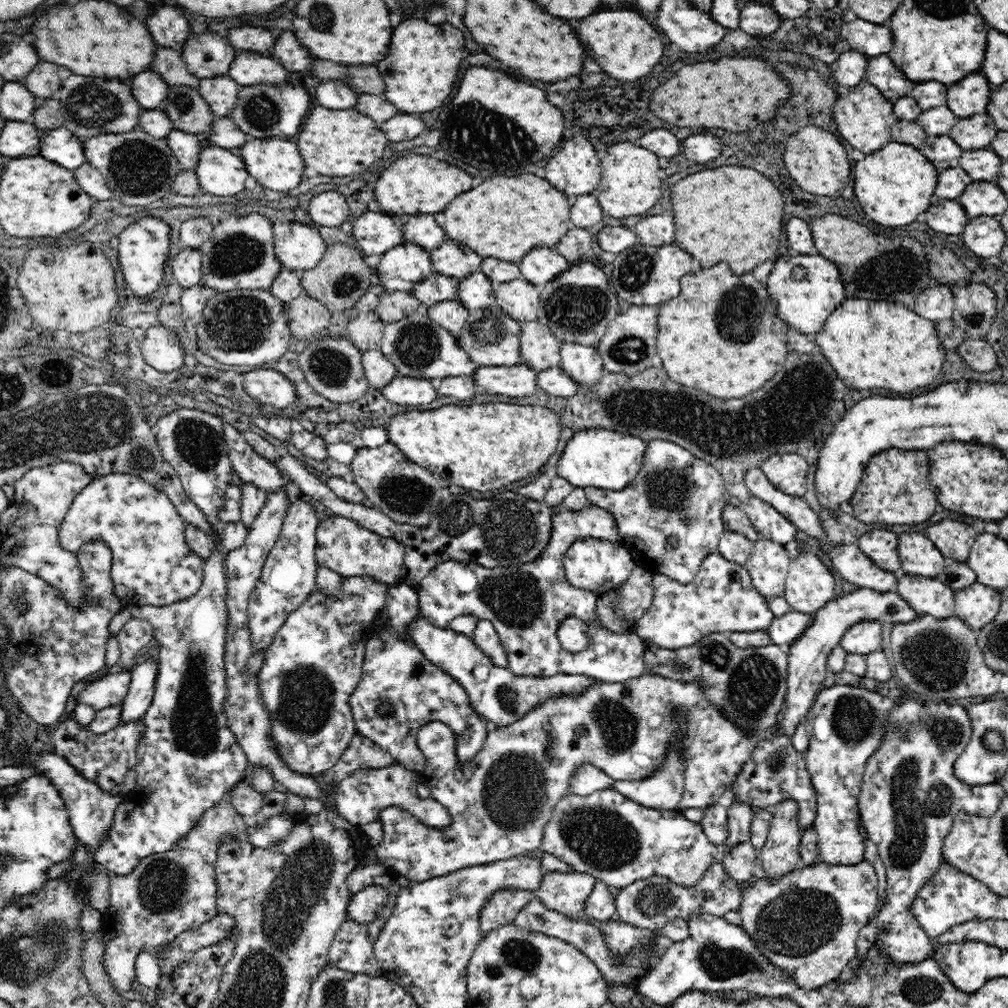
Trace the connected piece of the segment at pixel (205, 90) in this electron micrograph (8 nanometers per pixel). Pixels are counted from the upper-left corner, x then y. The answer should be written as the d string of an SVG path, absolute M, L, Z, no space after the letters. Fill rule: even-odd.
M225 75L200 79L197 91L208 102L209 109L219 118L230 116L240 89L241 86L236 81Z

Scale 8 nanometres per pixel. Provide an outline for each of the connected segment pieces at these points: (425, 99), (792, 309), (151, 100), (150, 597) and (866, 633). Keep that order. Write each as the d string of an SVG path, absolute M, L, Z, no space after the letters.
M404 20L392 36L388 56L378 62L386 82L386 98L400 110L422 114L438 108L458 82L458 68L464 58L464 36L450 24L434 26L426 20Z
M822 255L782 256L768 276L766 288L775 303L776 316L786 323L787 328L814 336L822 330L826 319L844 300L844 284L835 262Z
M142 72L130 80L130 88L133 97L144 110L154 110L161 108L170 86L158 74Z
M112 473L98 477L76 496L57 528L62 548L75 555L88 541L104 541L112 551L111 579L114 594L126 606L152 605L163 607L190 598L201 587L205 560L194 553L185 539L187 523L177 508L154 485L128 473Z
M862 621L850 626L839 645L850 654L867 655L882 650L881 621Z

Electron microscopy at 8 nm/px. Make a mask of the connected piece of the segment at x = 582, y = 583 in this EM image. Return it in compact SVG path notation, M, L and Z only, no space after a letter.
M580 538L568 548L563 562L564 574L573 587L602 594L627 581L635 568L630 551L618 542L601 538Z

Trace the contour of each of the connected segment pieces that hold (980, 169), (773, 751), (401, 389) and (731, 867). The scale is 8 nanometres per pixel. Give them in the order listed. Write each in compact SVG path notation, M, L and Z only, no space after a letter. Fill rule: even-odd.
M990 148L964 150L960 157L960 167L972 181L994 181L998 176L1002 158Z
M785 734L773 735L758 740L750 760L743 764L742 770L731 780L729 789L733 801L742 801L759 809L772 810L772 802L780 798L780 790L786 792L788 798L794 799L798 805L798 824L802 830L812 827L816 818L816 791L812 787L810 773L806 769L805 753L794 748L791 737Z
M395 376L380 389L386 400L398 405L430 404L439 397L430 379Z
M750 842L738 843L725 852L721 865L739 884L754 880L754 868L756 868L756 848Z

